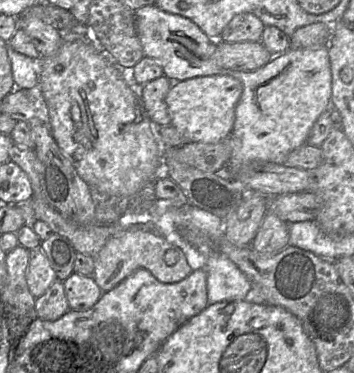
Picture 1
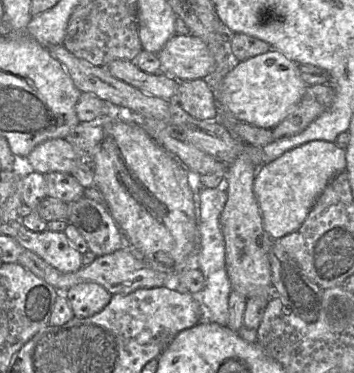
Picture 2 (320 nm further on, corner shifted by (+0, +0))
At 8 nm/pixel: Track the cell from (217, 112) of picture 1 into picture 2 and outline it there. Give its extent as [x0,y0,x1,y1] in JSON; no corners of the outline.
[216,49,307,129]

